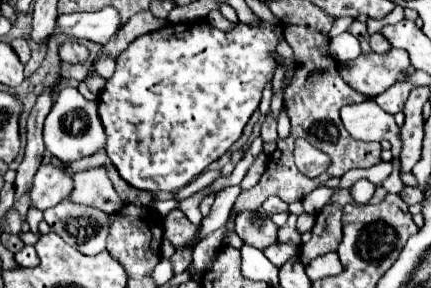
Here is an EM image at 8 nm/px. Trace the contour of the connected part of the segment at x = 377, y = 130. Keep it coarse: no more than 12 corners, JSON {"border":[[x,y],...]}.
{"border":[[375,100],[343,106],[341,120],[355,140],[389,140],[401,151],[393,114]]}

